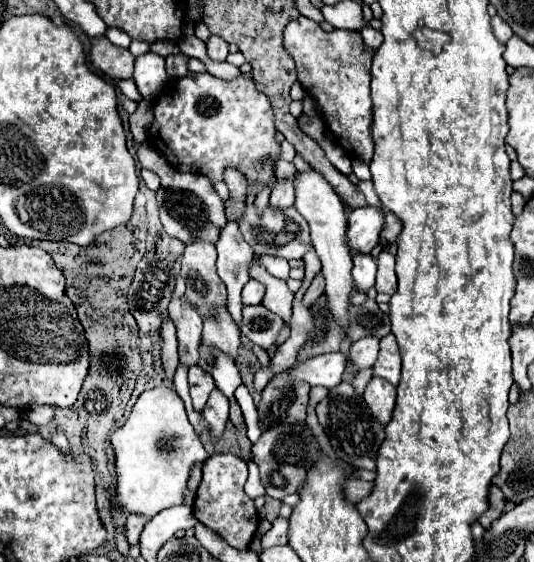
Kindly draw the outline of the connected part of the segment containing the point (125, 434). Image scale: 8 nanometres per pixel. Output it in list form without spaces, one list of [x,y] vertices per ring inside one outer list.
[[[153,387],[139,395],[127,423],[111,437],[117,459],[117,495],[125,513],[155,517],[159,511],[181,505],[189,471],[195,461],[209,457],[187,419],[181,397],[171,387]]]

